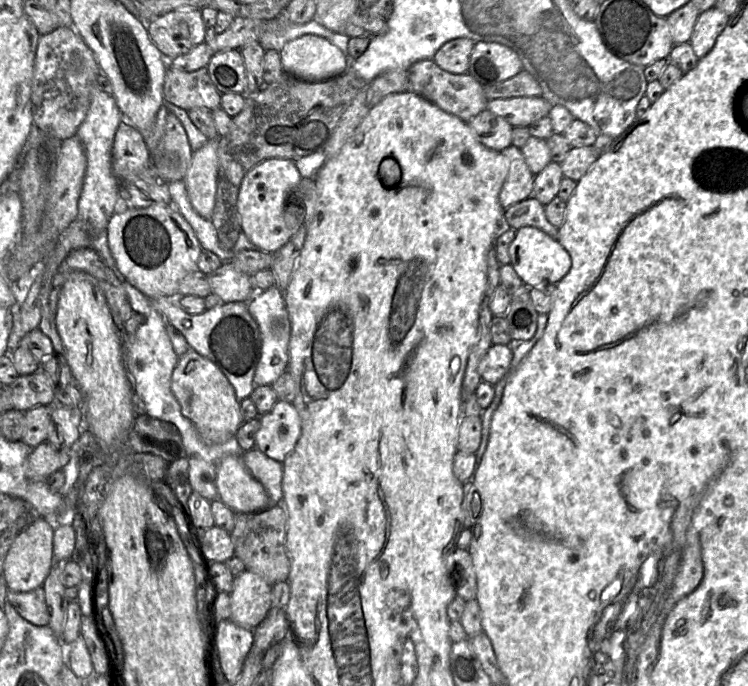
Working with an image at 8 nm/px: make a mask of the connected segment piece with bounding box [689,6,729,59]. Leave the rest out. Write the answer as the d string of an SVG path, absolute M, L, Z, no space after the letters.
M715 6L699 14L689 41L699 59L712 50L728 21L729 15Z

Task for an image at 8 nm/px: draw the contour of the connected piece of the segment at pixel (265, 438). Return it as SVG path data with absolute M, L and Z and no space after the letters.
M278 399L271 411L260 416L260 423L255 448L283 463L294 449L301 434L301 419L298 411L292 402Z

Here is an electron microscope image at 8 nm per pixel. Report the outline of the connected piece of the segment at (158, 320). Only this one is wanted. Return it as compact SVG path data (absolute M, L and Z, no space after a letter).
M107 231L93 241L91 248L96 251L104 264L117 276L125 290L133 312L144 316L144 323L137 328L133 343L128 348L124 348L124 354L126 355L128 368L135 380L137 393L145 404L145 414L174 424L181 435L188 456L200 457L214 464L218 464L221 459L229 455L240 456L243 452L235 436L222 444L207 443L200 436L193 423L182 415L180 406L171 391L171 377L179 357L174 352L167 335L166 321L152 307L150 299L127 282L117 271L115 260L109 250Z

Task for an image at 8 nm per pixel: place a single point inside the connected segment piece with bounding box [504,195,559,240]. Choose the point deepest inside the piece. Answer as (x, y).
(530, 212)

